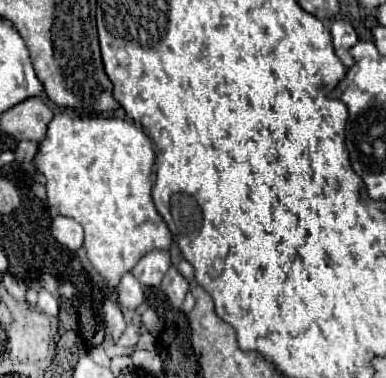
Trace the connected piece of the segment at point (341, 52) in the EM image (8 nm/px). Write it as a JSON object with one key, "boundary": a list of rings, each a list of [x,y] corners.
{"boundary":[[[335,20],[335,22],[331,24],[331,38],[333,38],[335,54],[339,56],[339,60],[341,60],[347,68],[351,68],[353,58],[351,58],[351,54],[349,54],[349,48],[357,42],[357,32],[355,32],[355,28],[353,28],[349,22],[345,22],[345,20]]]}

